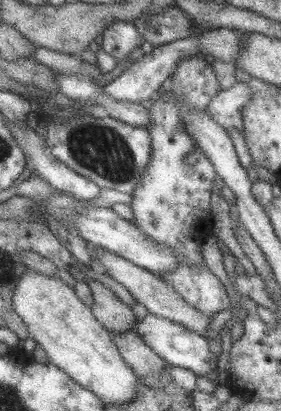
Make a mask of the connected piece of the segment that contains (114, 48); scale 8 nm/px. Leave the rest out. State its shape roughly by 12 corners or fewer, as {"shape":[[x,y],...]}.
{"shape":[[132,21],[102,29],[101,49],[117,61],[143,42]]}

